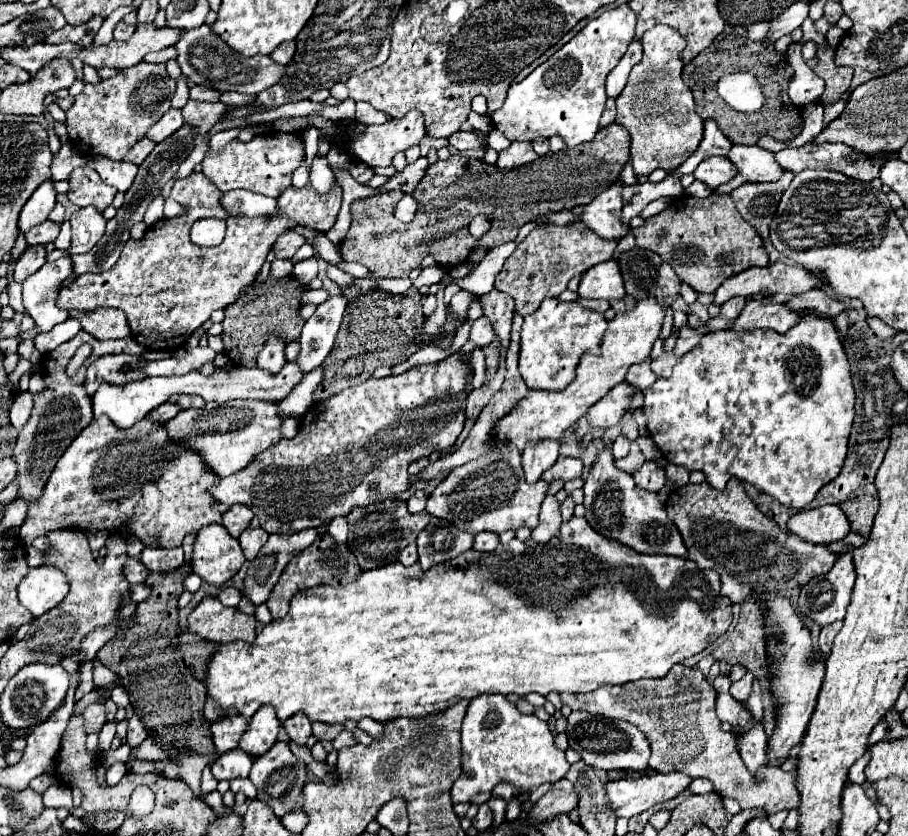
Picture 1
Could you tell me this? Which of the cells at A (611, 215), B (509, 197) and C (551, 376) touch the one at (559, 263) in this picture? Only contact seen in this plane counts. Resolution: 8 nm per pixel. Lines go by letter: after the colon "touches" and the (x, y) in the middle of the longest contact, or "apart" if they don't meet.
A: touches (596, 232)
B: touches (523, 226)
C: touches (540, 305)

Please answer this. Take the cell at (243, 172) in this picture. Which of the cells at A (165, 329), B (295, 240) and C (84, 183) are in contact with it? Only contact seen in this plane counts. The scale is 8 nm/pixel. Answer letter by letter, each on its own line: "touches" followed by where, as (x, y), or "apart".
A: touches (212, 182)
B: apart
C: apart

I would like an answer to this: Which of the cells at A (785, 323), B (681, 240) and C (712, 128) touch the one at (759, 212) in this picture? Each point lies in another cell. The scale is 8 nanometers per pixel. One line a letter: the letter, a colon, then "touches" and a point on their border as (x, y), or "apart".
A: apart
B: touches (744, 218)
C: apart

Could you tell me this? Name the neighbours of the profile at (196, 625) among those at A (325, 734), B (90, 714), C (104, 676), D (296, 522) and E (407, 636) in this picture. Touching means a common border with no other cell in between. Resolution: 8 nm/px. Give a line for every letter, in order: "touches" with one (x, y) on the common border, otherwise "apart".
A: apart
B: apart
C: apart
D: apart
E: touches (239, 640)

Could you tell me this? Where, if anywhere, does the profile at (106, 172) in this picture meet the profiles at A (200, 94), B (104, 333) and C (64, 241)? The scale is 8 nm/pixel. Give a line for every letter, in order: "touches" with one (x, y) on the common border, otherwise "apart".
A: apart
B: apart
C: apart

